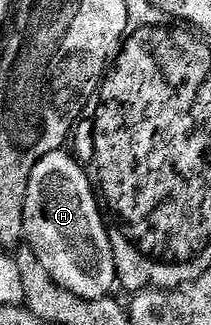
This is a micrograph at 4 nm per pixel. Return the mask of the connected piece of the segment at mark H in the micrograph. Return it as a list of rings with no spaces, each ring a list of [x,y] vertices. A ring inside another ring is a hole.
[[[59,149],[54,154],[43,156],[43,160],[35,164],[35,172],[31,172],[31,184],[27,184],[27,204],[23,212],[25,242],[35,252],[39,264],[47,268],[49,275],[59,285],[75,296],[95,300],[106,297],[117,282],[113,249],[109,243],[107,222],[93,194],[86,167],[81,167],[71,155],[65,153],[64,149]]]

